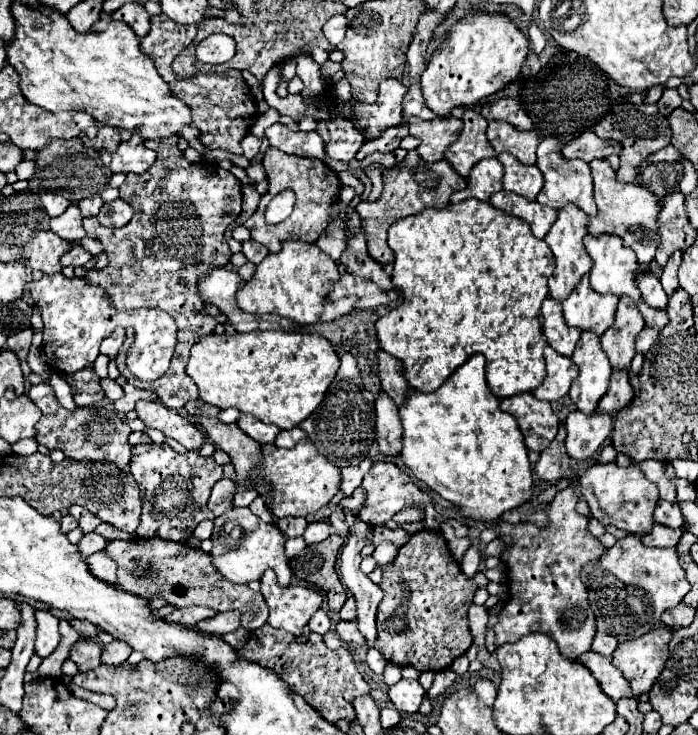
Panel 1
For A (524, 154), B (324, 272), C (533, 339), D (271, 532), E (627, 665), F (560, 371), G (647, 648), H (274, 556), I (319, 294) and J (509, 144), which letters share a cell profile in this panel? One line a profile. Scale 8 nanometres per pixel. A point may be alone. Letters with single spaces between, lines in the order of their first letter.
A J
B I
C
D H
E G
F

